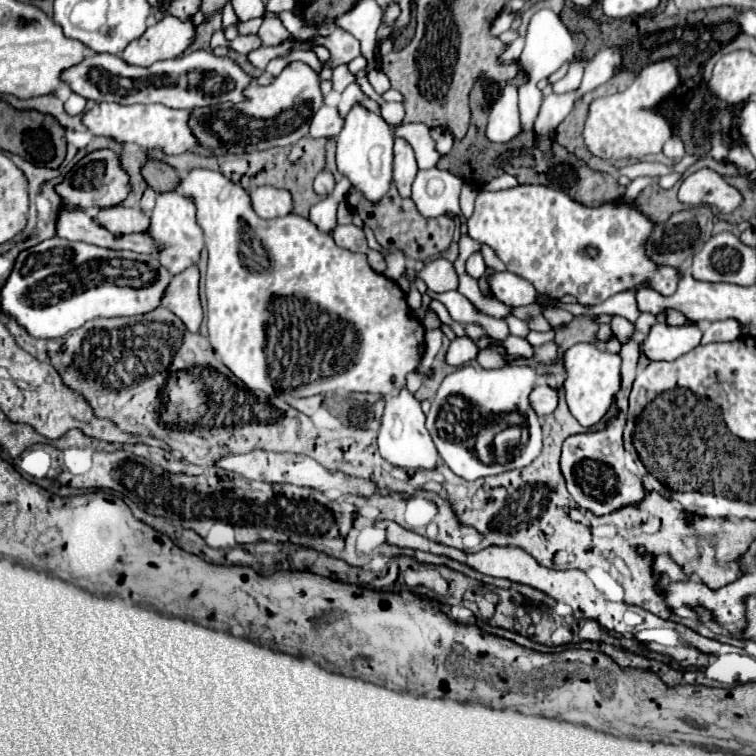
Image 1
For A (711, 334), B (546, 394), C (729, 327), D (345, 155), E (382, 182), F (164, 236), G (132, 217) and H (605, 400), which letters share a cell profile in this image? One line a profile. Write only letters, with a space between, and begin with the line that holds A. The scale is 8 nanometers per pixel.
A C
B
D E
F
G
H

